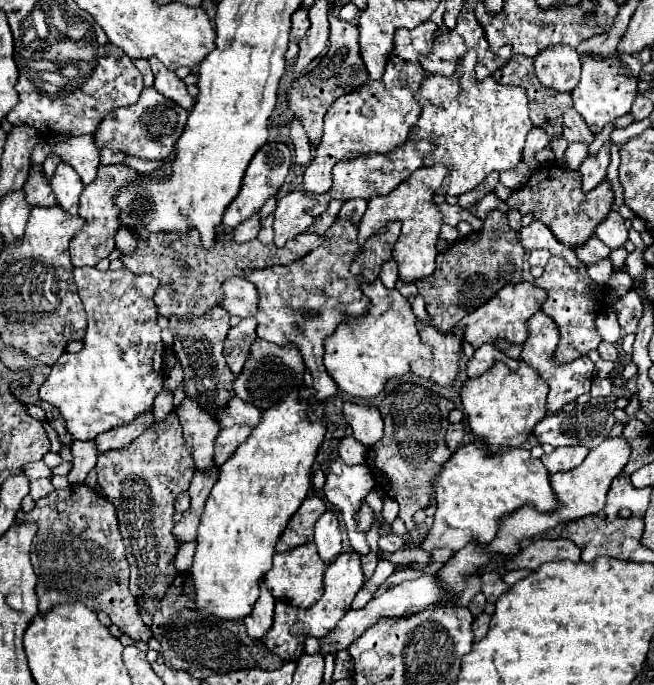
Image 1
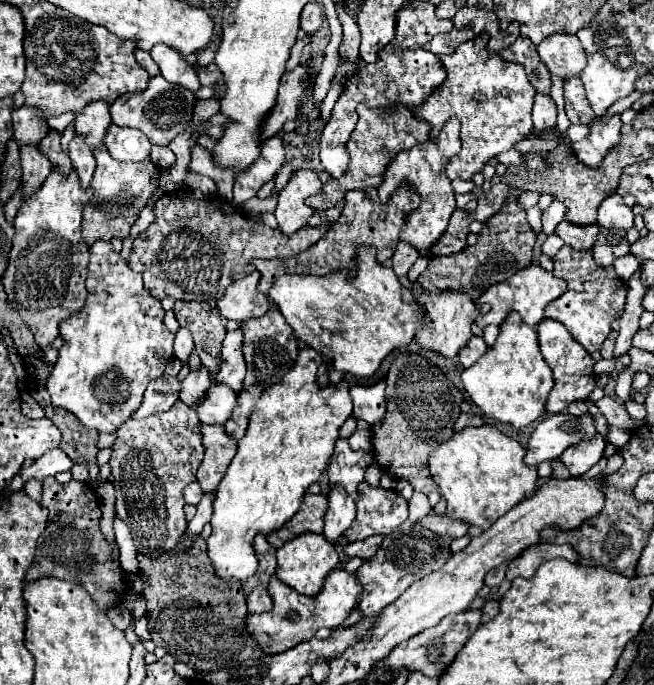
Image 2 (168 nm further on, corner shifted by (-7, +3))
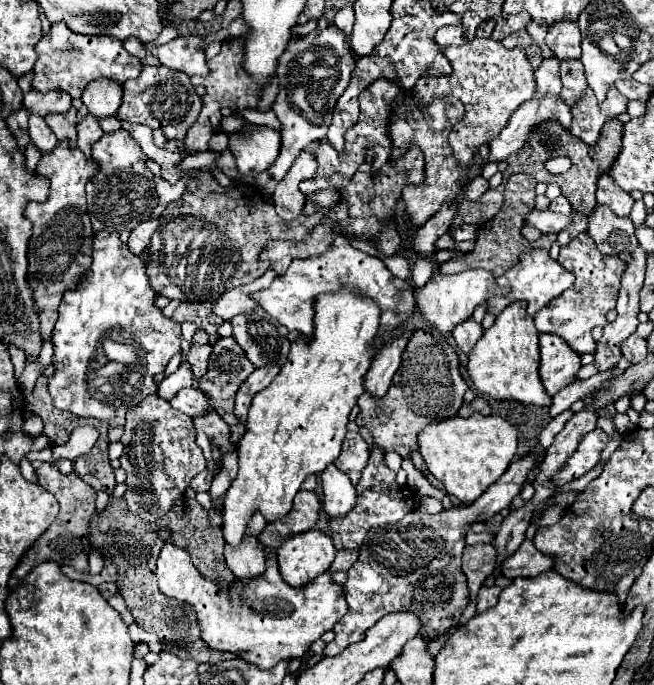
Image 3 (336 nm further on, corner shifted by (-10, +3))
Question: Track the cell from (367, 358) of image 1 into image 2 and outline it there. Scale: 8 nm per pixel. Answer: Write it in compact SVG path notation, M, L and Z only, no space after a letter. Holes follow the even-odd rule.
M359 248L359 266L353 280L347 274L337 272L331 276L281 276L269 290L271 300L279 306L287 324L293 328L295 336L303 340L313 350L323 352L331 358L335 370L351 374L355 378L371 378L381 362L397 348L403 348L413 342L417 332L427 328L427 316L421 306L415 302L413 294L403 288L391 268L385 268L375 258L375 248Z

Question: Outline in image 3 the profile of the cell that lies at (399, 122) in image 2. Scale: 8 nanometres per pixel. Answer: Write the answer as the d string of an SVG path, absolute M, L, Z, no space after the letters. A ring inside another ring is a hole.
M378 78L374 84L370 84L366 90L362 90L362 94L358 96L360 116L356 126L350 128L346 134L344 134L344 140L346 140L346 152L344 154L358 154L364 158L364 154L368 150L374 150L374 166L372 166L372 172L378 172L390 158L390 138L386 134L386 124L392 116L392 102L396 98L400 98L400 88L396 82L390 82L390 80L384 80L384 78Z

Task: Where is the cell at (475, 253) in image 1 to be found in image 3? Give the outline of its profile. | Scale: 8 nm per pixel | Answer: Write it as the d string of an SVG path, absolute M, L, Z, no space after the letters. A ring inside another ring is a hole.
M514 174L510 176L508 184L506 184L506 192L504 192L504 206L502 210L486 224L482 224L478 228L478 238L476 238L476 248L470 254L458 256L454 260L450 260L448 264L438 266L438 270L442 274L456 274L468 268L484 268L490 270L494 276L502 276L508 268L512 268L518 262L520 252L530 250L530 242L526 238L522 238L520 228L526 222L526 214L534 208L536 204L536 194L534 194L534 186L536 180L530 178L530 174Z

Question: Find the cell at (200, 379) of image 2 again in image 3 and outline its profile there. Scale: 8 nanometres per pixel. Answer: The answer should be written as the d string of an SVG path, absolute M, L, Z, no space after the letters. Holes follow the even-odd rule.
M190 342L190 350L188 350L188 354L186 354L186 360L190 362L190 366L192 366L192 370L194 370L194 380L200 380L202 374L206 374L210 352L212 352L212 346L210 346L210 344Z

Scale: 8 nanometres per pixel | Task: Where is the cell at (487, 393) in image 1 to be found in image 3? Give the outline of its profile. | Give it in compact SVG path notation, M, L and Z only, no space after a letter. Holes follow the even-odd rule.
M514 302L504 312L500 312L496 322L484 330L482 338L476 342L468 356L468 372L480 394L488 394L498 400L512 398L526 404L550 406L550 396L546 394L538 376L538 364L538 330L532 316L526 314L526 306L522 306L522 302Z

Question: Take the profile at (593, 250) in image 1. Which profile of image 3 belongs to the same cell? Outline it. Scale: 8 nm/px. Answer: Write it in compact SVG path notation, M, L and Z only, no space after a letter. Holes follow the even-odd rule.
M532 210L528 216L526 216L526 224L538 228L540 232L548 234L548 232L560 232L564 230L568 224L570 224L570 216L564 216L564 214L556 214L552 210Z

